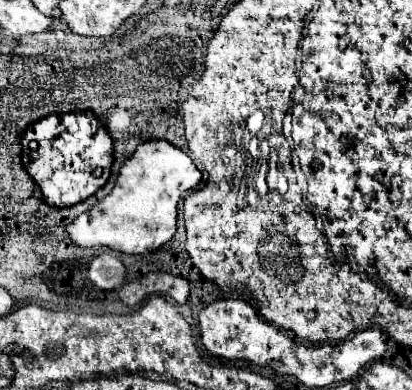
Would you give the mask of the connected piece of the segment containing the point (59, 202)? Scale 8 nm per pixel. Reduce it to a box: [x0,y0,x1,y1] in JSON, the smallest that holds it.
[20,111,112,207]

